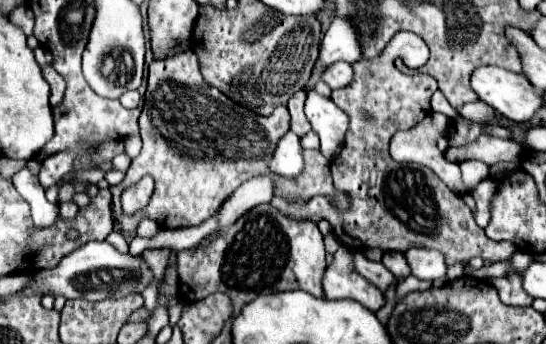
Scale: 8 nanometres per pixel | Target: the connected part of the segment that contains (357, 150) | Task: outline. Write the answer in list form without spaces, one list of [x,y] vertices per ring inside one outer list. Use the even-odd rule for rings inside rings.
[[[400,31],[386,45],[386,49],[382,53],[384,55],[380,55],[378,59],[372,59],[372,61],[366,61],[366,59],[356,61],[352,65],[354,67],[354,81],[348,87],[332,91],[332,101],[340,109],[344,109],[350,117],[348,143],[344,143],[344,149],[332,161],[334,187],[348,195],[350,207],[346,211],[338,211],[328,198],[317,196],[307,202],[299,200],[295,203],[274,197],[270,203],[274,207],[278,207],[284,215],[294,217],[294,219],[312,219],[316,223],[320,219],[328,219],[336,239],[352,251],[370,249],[370,247],[378,247],[382,251],[406,251],[410,247],[426,247],[426,249],[440,251],[446,257],[448,267],[452,267],[456,263],[468,263],[472,257],[482,257],[482,259],[490,259],[490,261],[504,261],[506,257],[510,257],[516,251],[516,247],[508,241],[488,239],[484,229],[480,229],[476,225],[472,211],[462,201],[462,197],[456,195],[454,191],[450,191],[432,169],[416,165],[416,163],[398,163],[390,157],[388,145],[390,145],[392,135],[396,131],[412,129],[416,123],[420,123],[420,119],[426,117],[426,113],[430,113],[430,95],[438,87],[436,87],[436,79],[430,75],[404,75],[394,67],[394,61],[398,58],[411,69],[418,69],[427,62],[430,52],[426,43],[418,35]],[[362,113],[370,113],[374,119],[370,123],[366,123],[362,119]]]

